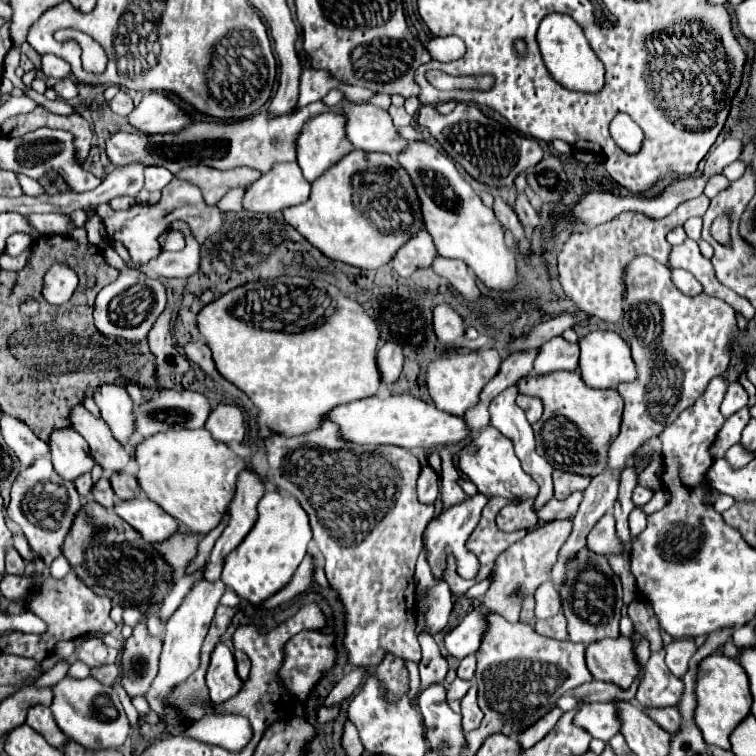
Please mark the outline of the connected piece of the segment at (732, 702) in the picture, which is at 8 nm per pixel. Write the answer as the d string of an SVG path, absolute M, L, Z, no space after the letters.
M724 654L708 656L708 660L700 662L698 676L696 676L696 712L694 720L700 728L706 744L718 746L718 748L730 748L728 736L730 732L750 714L750 688L748 688L748 676L740 664Z

